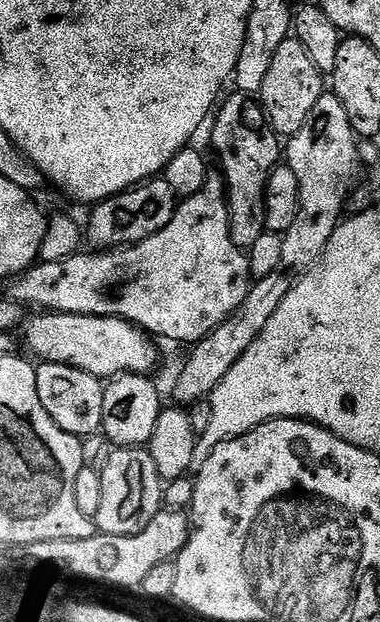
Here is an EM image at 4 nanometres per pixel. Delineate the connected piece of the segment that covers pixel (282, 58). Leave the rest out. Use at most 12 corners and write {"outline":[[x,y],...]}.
{"outline":[[295,36],[279,44],[259,95],[278,136],[307,124],[327,78]]}

